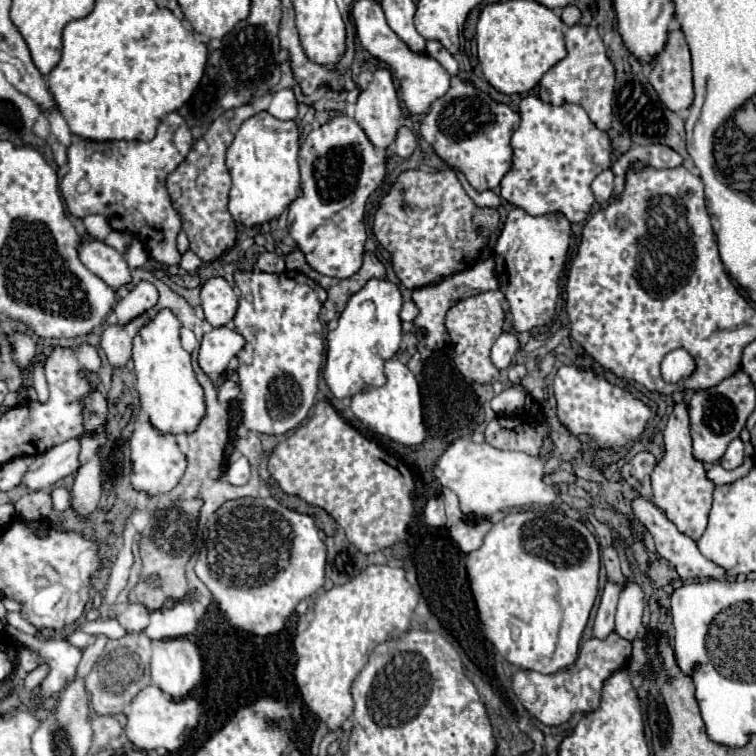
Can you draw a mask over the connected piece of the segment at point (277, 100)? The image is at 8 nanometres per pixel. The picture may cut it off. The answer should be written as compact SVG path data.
M278 90L272 94L268 112L278 120L294 120L298 114L298 102L292 90Z

